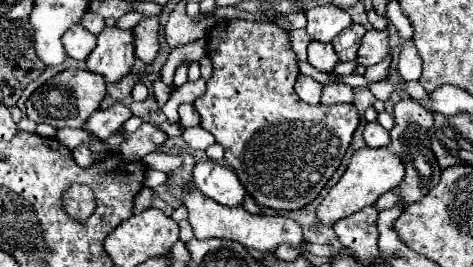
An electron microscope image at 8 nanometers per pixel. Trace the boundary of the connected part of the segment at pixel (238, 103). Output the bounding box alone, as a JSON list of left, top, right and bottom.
[194,19,358,211]

